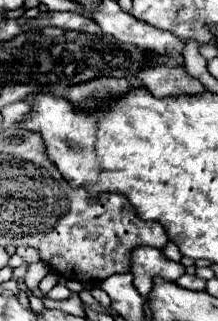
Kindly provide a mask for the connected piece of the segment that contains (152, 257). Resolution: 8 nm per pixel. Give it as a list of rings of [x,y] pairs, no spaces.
[[[137,246],[131,252],[131,274],[133,274],[133,284],[139,290],[139,294],[147,298],[153,276],[177,280],[181,274],[185,274],[185,268],[183,264],[165,258],[163,252],[157,248]]]

